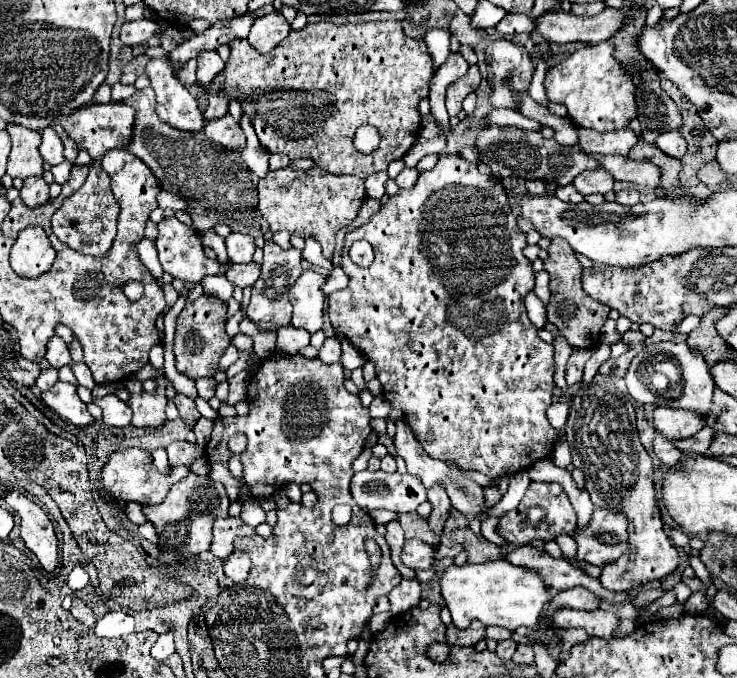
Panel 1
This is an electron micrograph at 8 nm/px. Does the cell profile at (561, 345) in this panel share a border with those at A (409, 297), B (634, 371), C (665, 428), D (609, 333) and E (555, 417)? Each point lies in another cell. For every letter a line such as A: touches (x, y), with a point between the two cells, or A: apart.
A: touches (554, 366)
B: apart
C: apart
D: apart
E: touches (564, 394)

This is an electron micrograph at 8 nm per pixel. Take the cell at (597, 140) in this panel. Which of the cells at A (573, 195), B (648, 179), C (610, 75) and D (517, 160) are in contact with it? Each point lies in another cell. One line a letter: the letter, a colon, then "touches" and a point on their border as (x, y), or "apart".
A: apart
B: touches (614, 154)
C: touches (601, 131)
D: touches (584, 150)

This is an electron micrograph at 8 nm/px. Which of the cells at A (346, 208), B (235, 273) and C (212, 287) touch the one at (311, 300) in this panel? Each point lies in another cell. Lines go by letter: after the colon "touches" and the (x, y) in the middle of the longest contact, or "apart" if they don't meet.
A: apart
B: apart
C: apart

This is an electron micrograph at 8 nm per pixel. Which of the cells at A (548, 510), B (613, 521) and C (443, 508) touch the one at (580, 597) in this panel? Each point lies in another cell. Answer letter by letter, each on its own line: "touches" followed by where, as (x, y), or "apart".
A: apart
B: apart
C: apart

